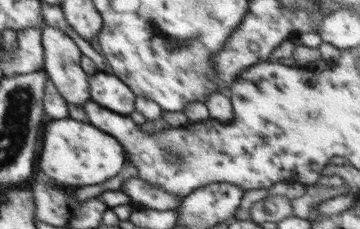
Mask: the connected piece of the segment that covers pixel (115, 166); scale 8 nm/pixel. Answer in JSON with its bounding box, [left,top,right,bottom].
[35,116,126,189]

